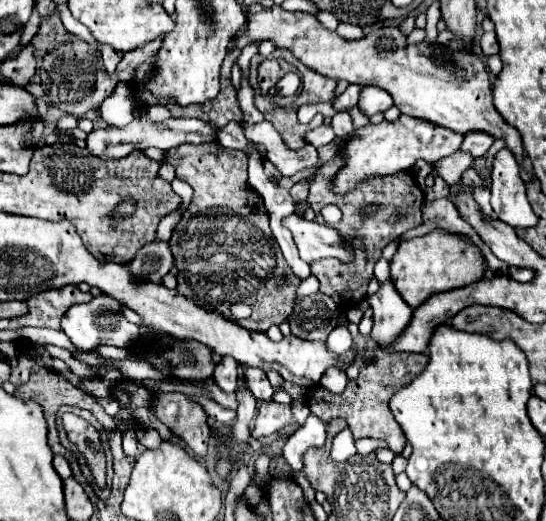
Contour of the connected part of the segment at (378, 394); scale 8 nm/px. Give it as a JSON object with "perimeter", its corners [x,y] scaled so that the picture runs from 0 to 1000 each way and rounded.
{"perimeter":[[[700,674],[696,681],[689,681],[689,697],[674,697],[667,716],[652,731],[637,731],[630,754],[608,754],[586,739],[568,747],[564,762],[560,762],[568,793],[579,797],[582,804],[590,804],[593,812],[601,812],[608,800],[630,800],[637,808],[637,820],[641,820],[648,843],[678,839],[678,843],[707,846],[711,858],[729,873],[744,854],[744,839],[740,839],[736,823],[729,820],[729,812],[722,808],[722,800],[711,785],[711,770],[729,747],[736,747],[766,716],[773,716],[780,697],[784,697],[780,678],[729,678],[729,674],[711,678],[711,674]]]}

